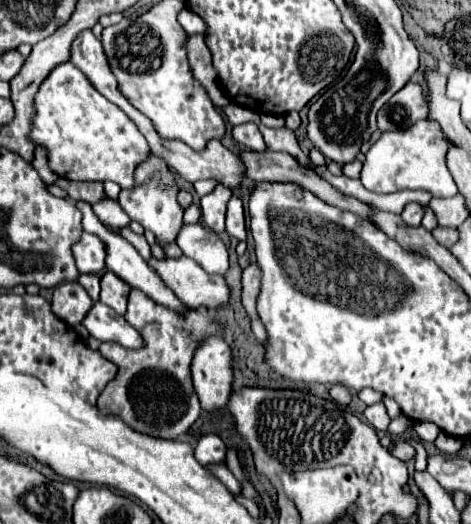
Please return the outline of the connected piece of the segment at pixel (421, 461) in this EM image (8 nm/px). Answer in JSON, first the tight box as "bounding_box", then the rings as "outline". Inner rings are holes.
{"bounding_box":[409,440,427,472],"outline":[[[409,440],[413,446],[415,446],[415,450],[417,450],[417,454],[415,454],[415,470],[417,472],[423,472],[425,468],[427,468],[427,452],[425,452],[425,446],[423,446],[423,442],[421,440]]]}

